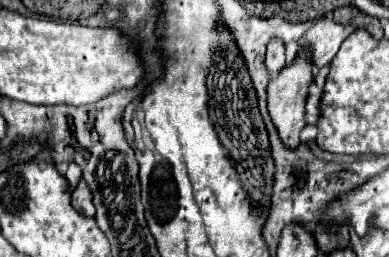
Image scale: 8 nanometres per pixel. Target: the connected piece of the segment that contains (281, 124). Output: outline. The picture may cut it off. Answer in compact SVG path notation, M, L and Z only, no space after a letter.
M303 52L293 60L291 66L283 68L267 84L267 110L275 130L279 132L279 138L287 148L297 148L301 144L299 132L305 126L305 98L311 82L313 82L313 66L309 62L309 54Z

